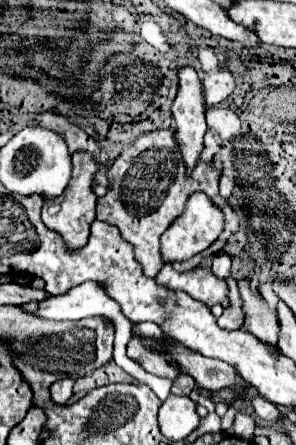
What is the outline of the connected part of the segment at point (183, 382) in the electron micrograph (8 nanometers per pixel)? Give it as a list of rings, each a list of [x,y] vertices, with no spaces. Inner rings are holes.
[[[179,375],[179,379],[173,383],[171,393],[175,393],[175,395],[189,395],[193,391],[193,385],[195,385],[195,381],[191,377]]]

